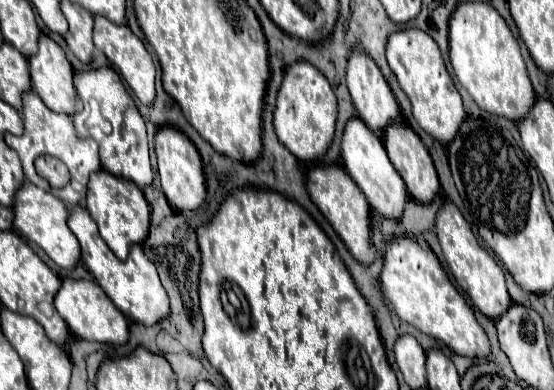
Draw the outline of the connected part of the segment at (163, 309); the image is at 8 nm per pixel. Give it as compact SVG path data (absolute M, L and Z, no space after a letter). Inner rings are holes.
M76 206L70 210L68 228L74 232L74 236L80 242L82 262L86 264L86 268L90 270L94 280L102 286L102 290L110 296L110 300L116 304L118 310L122 310L122 314L126 318L146 324L146 326L154 326L158 320L162 320L170 314L168 296L160 284L156 266L146 258L140 244L134 244L130 248L130 254L124 262L118 260L114 256L114 252L110 252L110 248L106 248L106 242L99 235L98 226L94 224L94 220L90 220L90 214L82 206Z

